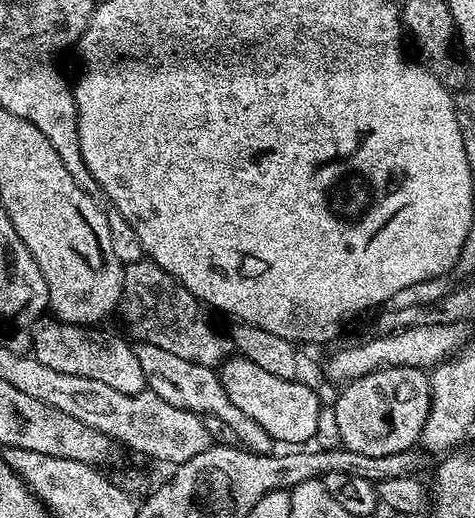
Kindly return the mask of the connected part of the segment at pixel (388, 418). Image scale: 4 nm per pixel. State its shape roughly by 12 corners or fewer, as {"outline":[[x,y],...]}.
{"outline":[[421,367],[351,379],[334,403],[344,448],[384,457],[417,441]]}

